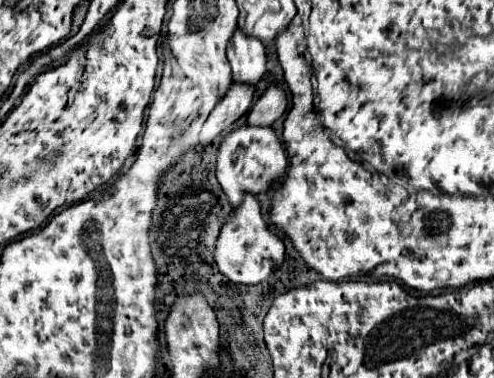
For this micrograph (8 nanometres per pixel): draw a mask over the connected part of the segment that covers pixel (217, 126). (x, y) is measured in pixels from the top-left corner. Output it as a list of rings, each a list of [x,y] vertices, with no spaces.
[[[231,83],[229,91],[221,97],[221,101],[215,105],[215,109],[211,111],[209,119],[203,125],[203,131],[199,135],[203,145],[209,145],[213,139],[217,139],[227,127],[231,127],[243,113],[247,113],[247,109],[253,103],[253,85],[247,83]]]

